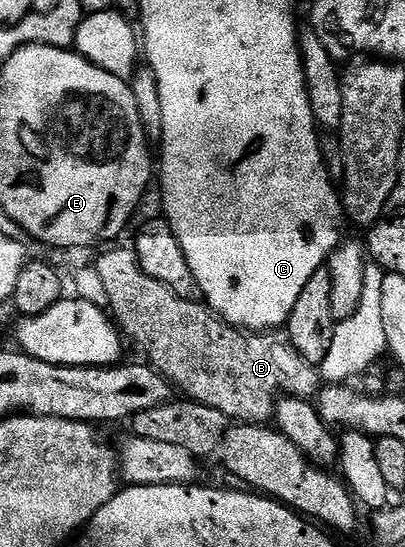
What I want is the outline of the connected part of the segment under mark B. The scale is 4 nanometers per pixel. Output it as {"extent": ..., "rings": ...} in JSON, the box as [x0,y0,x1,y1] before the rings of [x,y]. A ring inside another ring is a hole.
{"extent":[93,249,321,424],"rings":[[[134,249],[107,250],[99,259],[94,259],[93,265],[97,276],[101,276],[109,314],[116,327],[130,345],[132,342],[147,357],[144,358],[146,365],[166,378],[178,393],[180,390],[184,399],[200,402],[239,424],[267,424],[274,419],[275,403],[281,396],[311,400],[318,395],[321,379],[317,367],[300,356],[286,333],[278,329],[252,332],[229,325],[212,314],[202,301],[177,296],[165,288],[165,284],[153,280],[153,276],[145,276],[137,264]]]}

